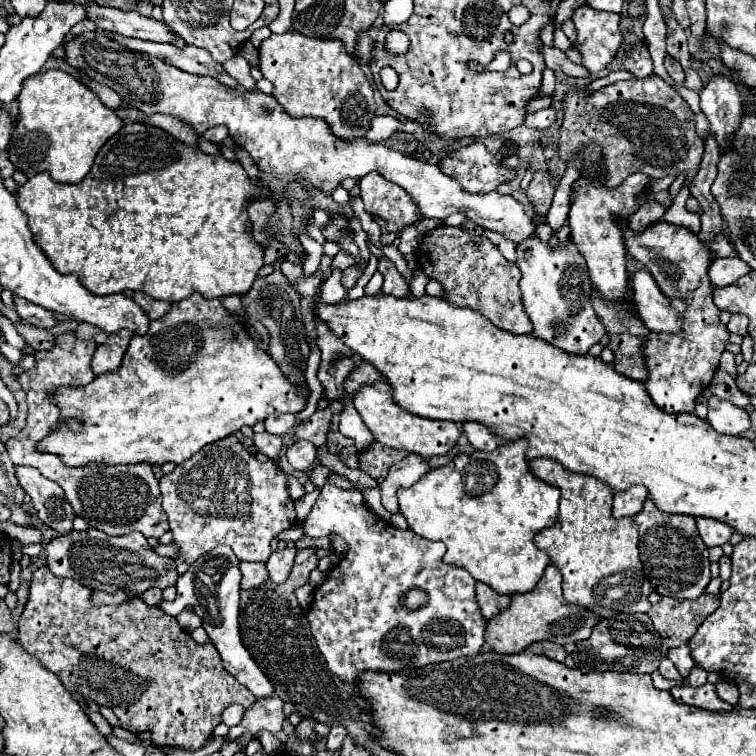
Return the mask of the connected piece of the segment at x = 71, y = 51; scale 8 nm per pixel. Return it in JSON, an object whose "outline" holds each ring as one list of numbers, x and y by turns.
{"outline":[[87,31,63,45,65,63,75,69,93,69,97,81,105,81,113,91,117,91,129,107,151,113,167,113,179,117,193,125,193,129,203,135,209,127,227,125,231,139,249,151,251,159,263,173,271,175,289,175,303,181,313,183,317,189,331,195,331,191,347,177,361,179,369,171,381,173,385,179,397,183,405,189,413,203,417,205,423,217,445,219,451,213,467,213,467,217,481,225,483,229,491,229,503,233,513,243,527,239,535,231,535,223,525,215,521,203,517,203,511,195,499,195,497,191,487,195,473,195,461,189,461,185,449,175,441,173,437,165,421,163,411,155,403,155,395,149,387,149,383,143,369,143,365,137,361,139,339,139,333,135,329,123,323,119,301,117,295,119,285,113,285,109,277,103,273,95,265,95,261,91,239,91,229,89,213,77,201,77,187,71,181,71,169,63,163,63,157,57,149,57,147,53,131,51,111,39,107,39,99,31]]}

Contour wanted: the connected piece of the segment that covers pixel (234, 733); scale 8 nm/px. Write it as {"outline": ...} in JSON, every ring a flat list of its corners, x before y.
{"outline":[[269,697,269,699,259,699,251,709,245,711,243,723,235,725,229,729,227,739,235,741,237,737,241,737,243,733,251,733,253,737,257,737,257,733,261,729,279,733,283,727,285,715,283,715,283,701,279,697]]}

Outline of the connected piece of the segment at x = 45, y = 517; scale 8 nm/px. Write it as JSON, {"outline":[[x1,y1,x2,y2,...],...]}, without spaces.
{"outline":[[15,467,19,485,25,489,25,493,31,495,33,507,37,509,37,517,59,531,59,535,65,535,73,529,73,509,65,501,63,489,53,483,51,479,43,477,37,469,33,467]]}

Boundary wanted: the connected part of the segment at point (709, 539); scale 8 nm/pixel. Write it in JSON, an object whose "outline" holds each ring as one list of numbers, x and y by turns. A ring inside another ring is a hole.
{"outline":[[699,517,697,519,697,529,699,529,699,535,703,539,703,543,707,547,715,547,715,545,723,545,731,539,733,535,733,529,727,527,725,523,721,521,713,521,713,519,705,519,705,517]]}

